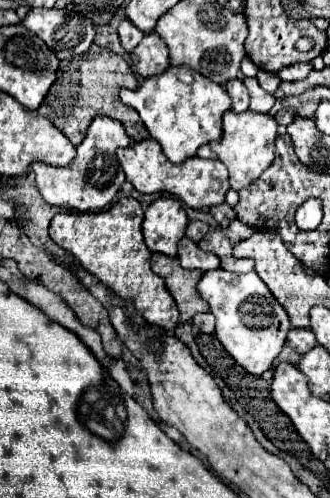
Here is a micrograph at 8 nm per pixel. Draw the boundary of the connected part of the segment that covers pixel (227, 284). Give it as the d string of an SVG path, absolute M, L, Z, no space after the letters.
M225 269L207 271L197 283L199 295L209 303L211 313L217 319L215 335L231 357L251 375L263 375L271 369L275 357L281 353L287 331L291 329L289 315L259 279L255 271L237 275Z

